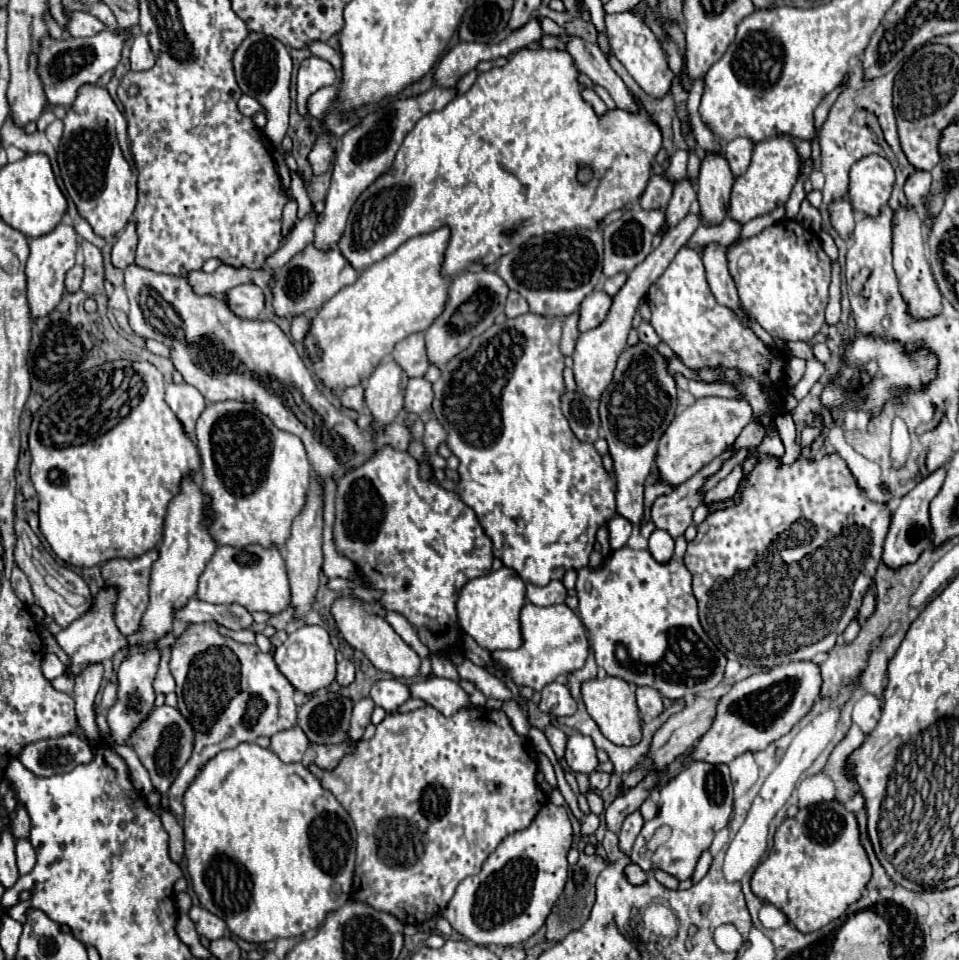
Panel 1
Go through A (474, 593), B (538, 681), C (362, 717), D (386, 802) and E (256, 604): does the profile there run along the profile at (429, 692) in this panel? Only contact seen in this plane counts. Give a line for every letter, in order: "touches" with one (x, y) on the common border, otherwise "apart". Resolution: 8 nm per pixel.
A: apart
B: apart
C: apart
D: touches (444, 714)
E: apart

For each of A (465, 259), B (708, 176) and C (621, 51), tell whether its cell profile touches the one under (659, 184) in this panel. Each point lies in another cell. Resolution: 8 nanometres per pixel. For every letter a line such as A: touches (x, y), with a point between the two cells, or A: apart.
A: touches (645, 186)
B: apart
C: apart

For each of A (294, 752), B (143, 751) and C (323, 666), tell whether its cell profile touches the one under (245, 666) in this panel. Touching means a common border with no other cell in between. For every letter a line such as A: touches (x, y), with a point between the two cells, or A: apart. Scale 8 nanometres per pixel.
A: touches (282, 730)
B: touches (191, 747)
C: touches (283, 675)

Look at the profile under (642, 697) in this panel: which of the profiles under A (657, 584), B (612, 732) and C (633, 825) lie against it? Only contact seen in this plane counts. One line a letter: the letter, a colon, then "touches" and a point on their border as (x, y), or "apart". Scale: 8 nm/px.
A: touches (653, 688)
B: touches (636, 703)
C: apart

